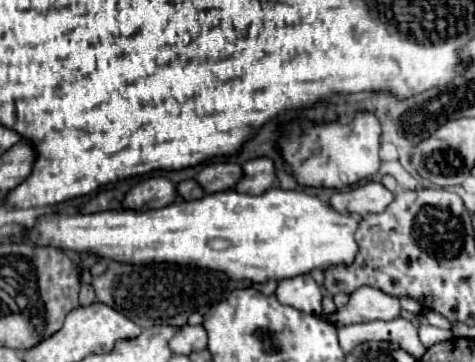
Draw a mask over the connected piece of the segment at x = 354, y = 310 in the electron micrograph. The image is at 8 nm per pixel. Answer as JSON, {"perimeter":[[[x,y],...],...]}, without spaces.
{"perimeter":[[[361,287],[351,297],[349,303],[337,309],[335,313],[325,315],[333,325],[355,325],[355,323],[367,323],[375,319],[395,319],[399,317],[401,305],[397,297],[389,297],[387,293],[381,293],[379,289]]]}

